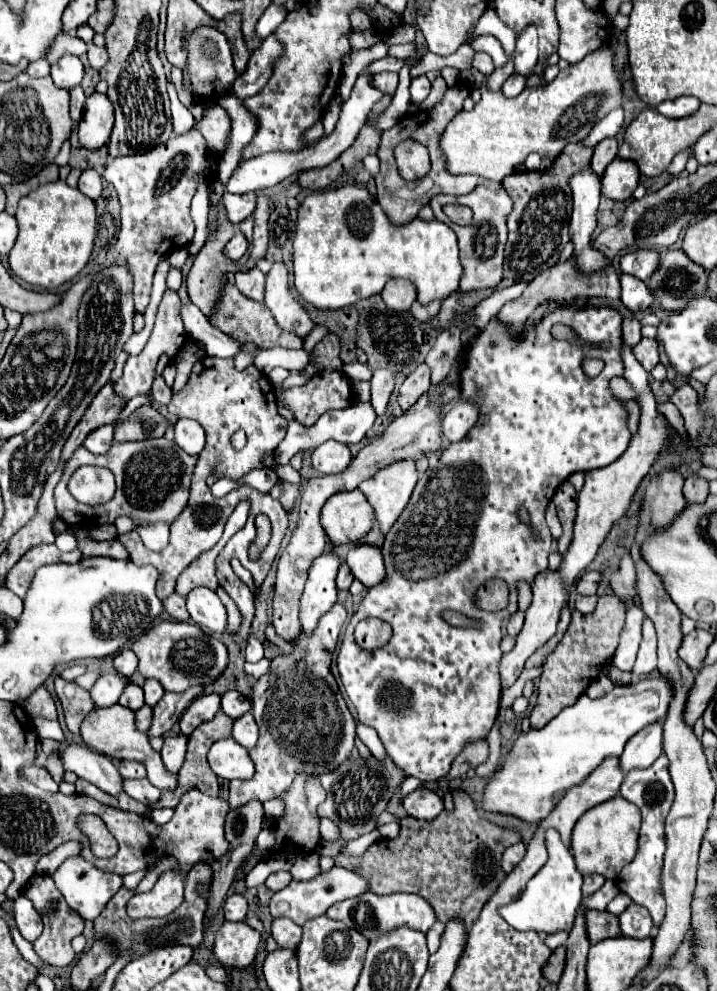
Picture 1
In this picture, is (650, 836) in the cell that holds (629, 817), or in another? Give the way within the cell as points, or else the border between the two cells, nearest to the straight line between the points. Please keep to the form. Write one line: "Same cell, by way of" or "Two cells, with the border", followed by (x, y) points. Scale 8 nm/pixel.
Two cells, with the border (625, 867), (636, 856), (642, 813), (640, 813), (638, 806), (625, 800), (623, 796), (618, 795)

